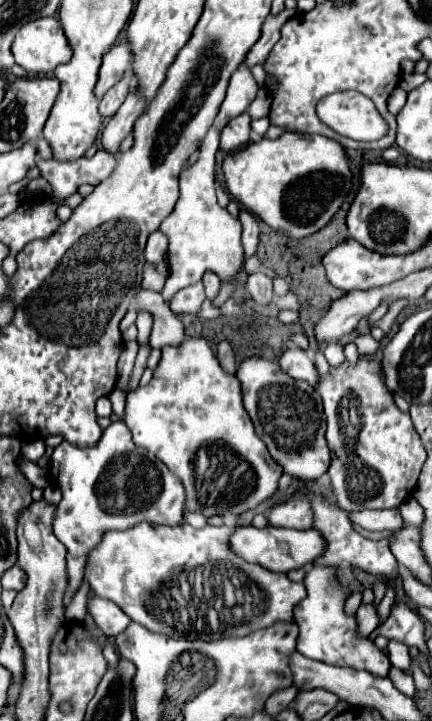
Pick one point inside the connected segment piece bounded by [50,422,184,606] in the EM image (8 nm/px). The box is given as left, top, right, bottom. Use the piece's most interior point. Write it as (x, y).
(115, 485)

